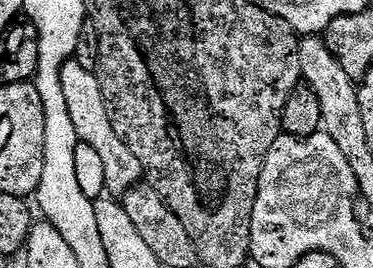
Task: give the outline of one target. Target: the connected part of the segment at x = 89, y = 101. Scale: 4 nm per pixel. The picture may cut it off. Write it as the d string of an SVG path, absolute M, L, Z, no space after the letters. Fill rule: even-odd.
M72 58L65 62L60 70L61 90L64 91L65 106L68 107L69 118L73 120L73 130L77 130L82 143L93 146L97 154L101 154L101 163L105 165L105 189L112 197L122 198L131 188L136 187L144 179L145 173L141 162L137 162L137 154L117 138L117 130L113 130L113 122L109 122L109 110L105 106L103 91L99 85L99 77L94 71L91 72L83 64L78 64L78 59Z

